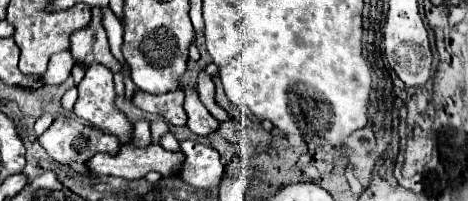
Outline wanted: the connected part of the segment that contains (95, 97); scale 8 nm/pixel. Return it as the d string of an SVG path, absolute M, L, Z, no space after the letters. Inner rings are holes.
M90 65L78 85L78 101L74 113L104 133L112 133L120 143L130 143L132 127L128 119L114 107L114 81L112 71L104 65Z

